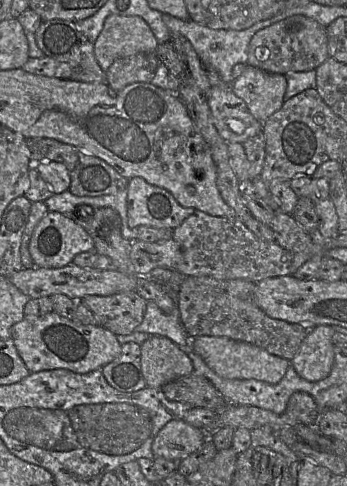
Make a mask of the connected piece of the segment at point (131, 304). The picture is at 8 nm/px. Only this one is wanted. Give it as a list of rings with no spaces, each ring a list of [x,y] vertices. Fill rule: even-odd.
[[[136,291],[107,296],[88,295],[81,302],[93,312],[98,325],[116,336],[136,331],[143,321],[147,305],[147,301]]]

